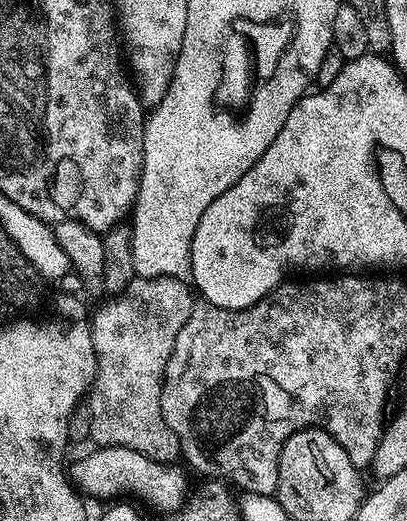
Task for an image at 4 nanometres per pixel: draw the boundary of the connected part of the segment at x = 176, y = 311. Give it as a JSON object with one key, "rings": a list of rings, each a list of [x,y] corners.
{"rings":[[[138,275],[121,293],[105,300],[97,313],[91,314],[96,378],[86,394],[86,412],[93,446],[126,447],[163,465],[181,460],[178,435],[162,419],[160,392],[178,331],[190,319],[194,304],[191,292],[188,281]]]}

